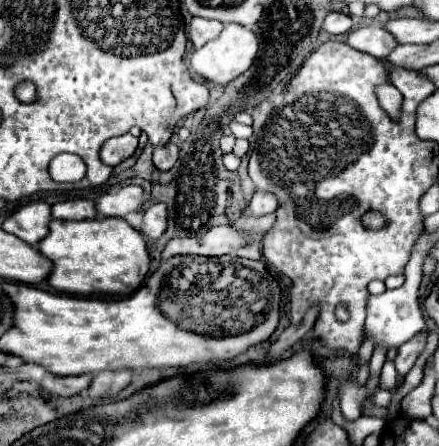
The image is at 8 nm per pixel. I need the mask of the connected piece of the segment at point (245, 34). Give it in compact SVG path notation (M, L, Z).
M225 25L225 29L221 31L219 37L205 43L201 49L195 49L195 53L191 57L191 67L205 81L211 81L215 85L227 85L251 67L251 63L257 55L257 47L259 47L259 41L251 29L247 29L243 25Z

